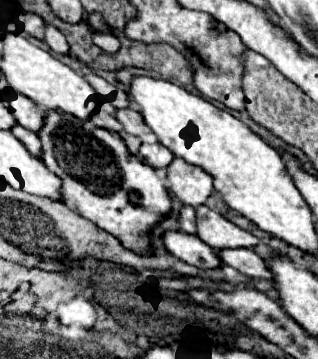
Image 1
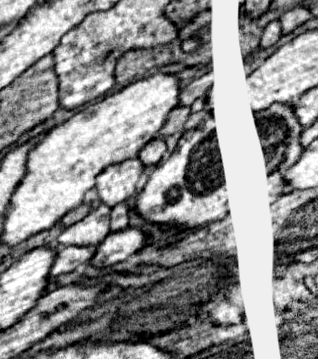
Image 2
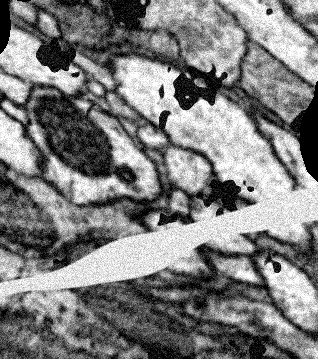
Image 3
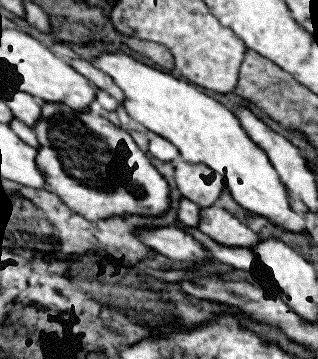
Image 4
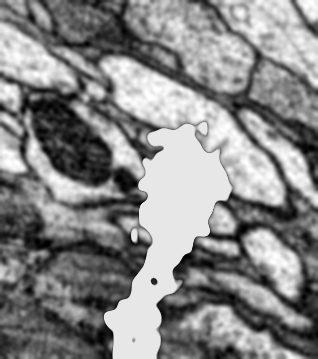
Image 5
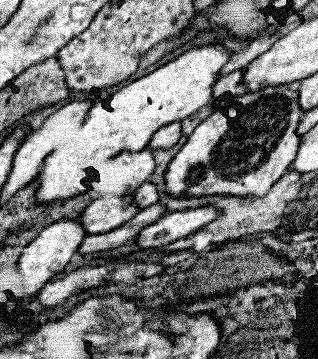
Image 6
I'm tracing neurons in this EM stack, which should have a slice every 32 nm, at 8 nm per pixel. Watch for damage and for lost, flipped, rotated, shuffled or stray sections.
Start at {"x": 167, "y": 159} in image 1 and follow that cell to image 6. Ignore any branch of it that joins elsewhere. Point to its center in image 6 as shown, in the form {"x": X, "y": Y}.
{"x": 165, "y": 136}

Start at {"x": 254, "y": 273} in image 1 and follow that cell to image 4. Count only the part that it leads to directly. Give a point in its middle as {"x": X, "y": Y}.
{"x": 239, "y": 258}

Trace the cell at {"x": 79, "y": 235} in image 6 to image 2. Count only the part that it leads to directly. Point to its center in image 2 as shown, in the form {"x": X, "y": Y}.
{"x": 18, "y": 287}

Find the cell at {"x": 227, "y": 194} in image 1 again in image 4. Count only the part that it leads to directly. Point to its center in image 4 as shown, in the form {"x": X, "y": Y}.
{"x": 184, "y": 118}

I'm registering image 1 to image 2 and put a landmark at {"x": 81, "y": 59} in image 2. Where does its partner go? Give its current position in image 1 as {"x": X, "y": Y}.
{"x": 220, "y": 57}

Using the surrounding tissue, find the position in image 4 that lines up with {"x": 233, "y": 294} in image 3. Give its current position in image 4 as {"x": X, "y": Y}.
{"x": 236, "y": 283}

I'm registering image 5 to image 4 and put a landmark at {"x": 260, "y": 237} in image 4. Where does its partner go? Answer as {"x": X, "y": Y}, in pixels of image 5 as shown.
{"x": 251, "y": 230}

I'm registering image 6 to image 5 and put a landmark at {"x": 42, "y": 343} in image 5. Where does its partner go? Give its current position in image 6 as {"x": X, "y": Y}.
{"x": 275, "y": 343}

